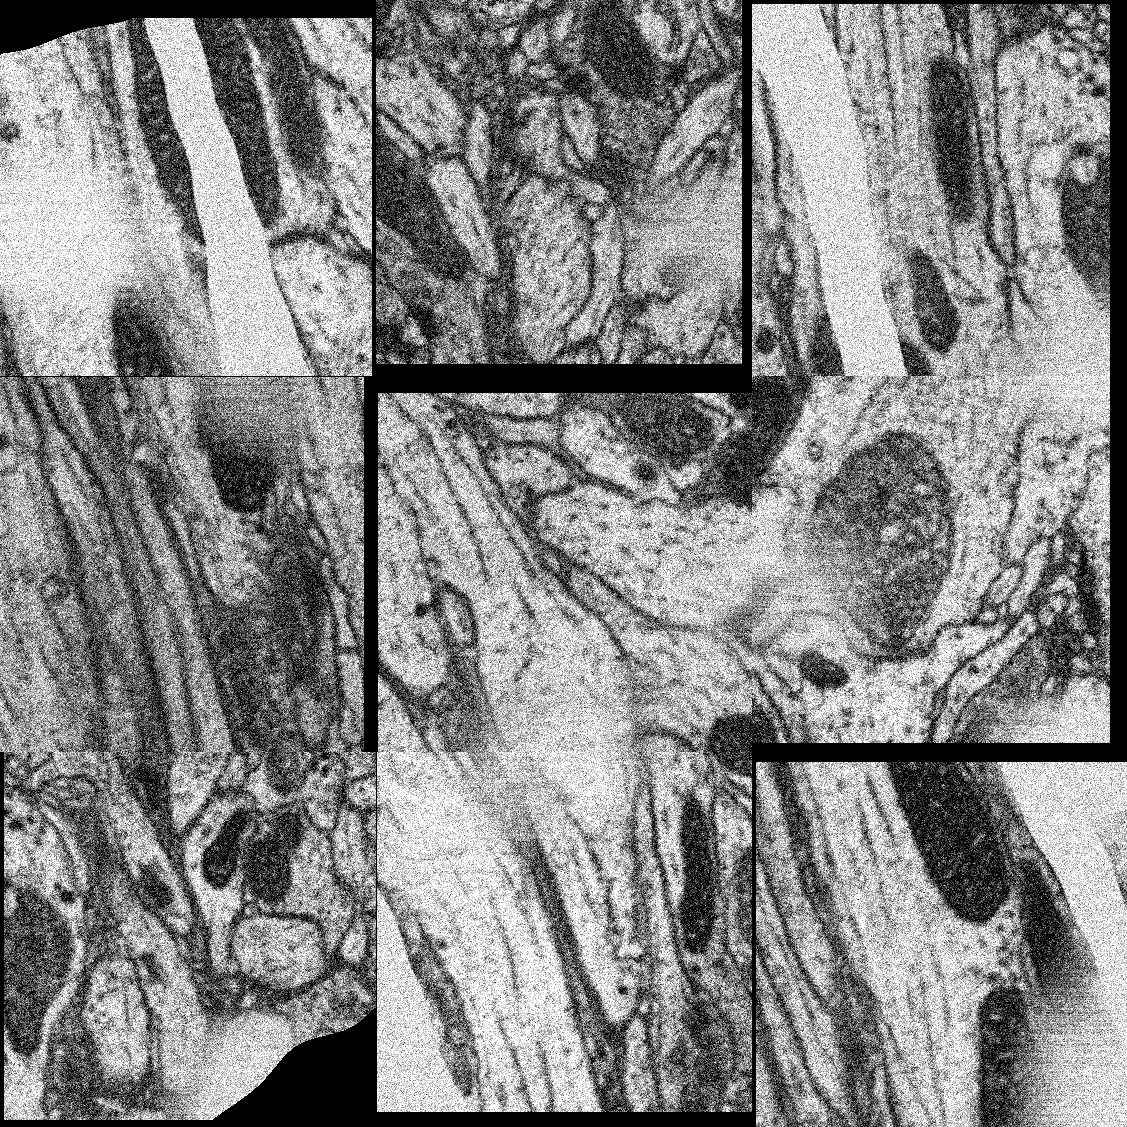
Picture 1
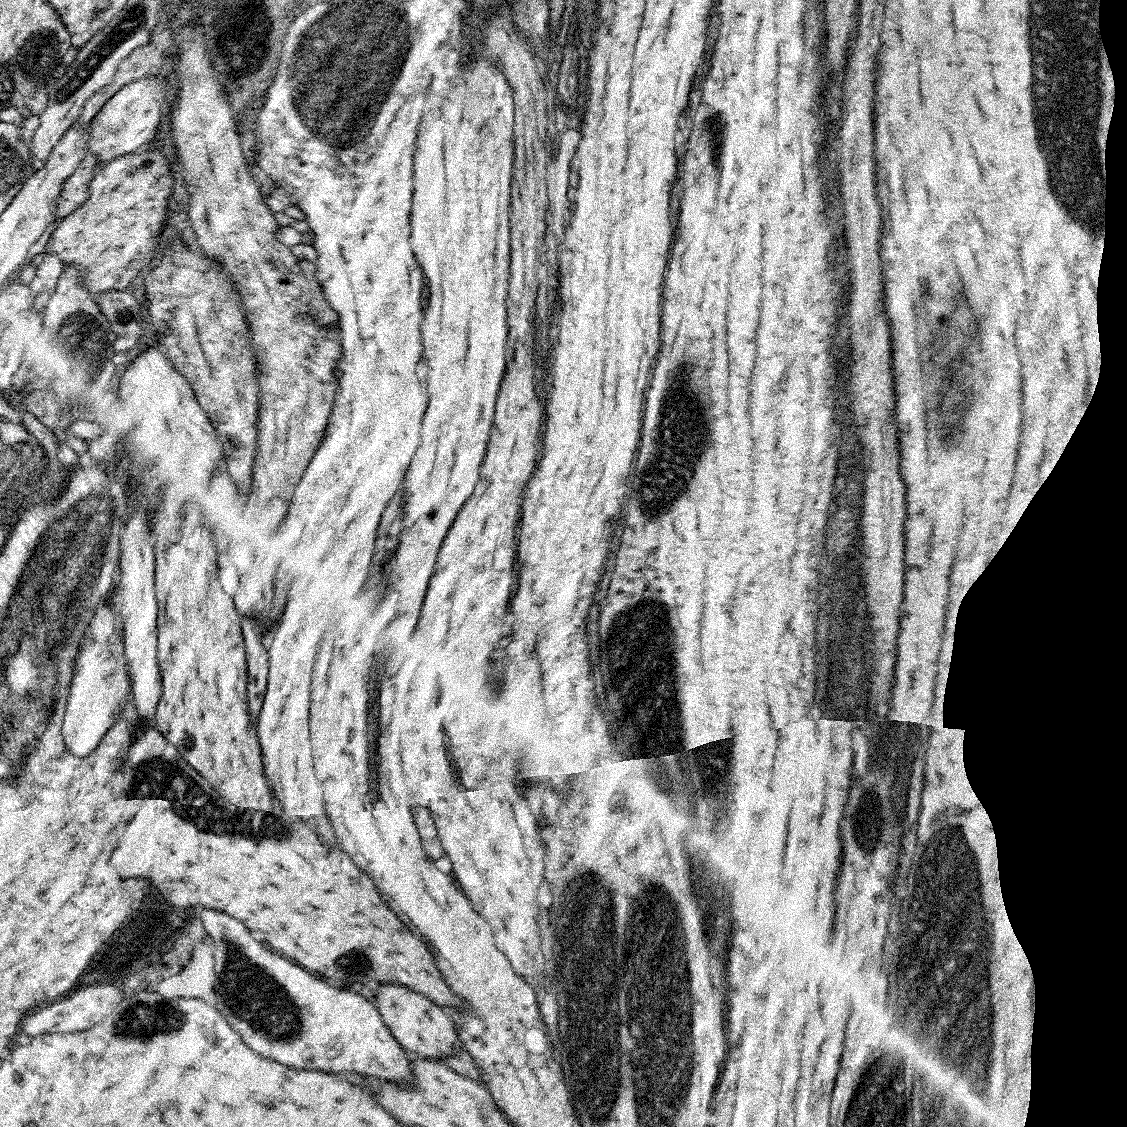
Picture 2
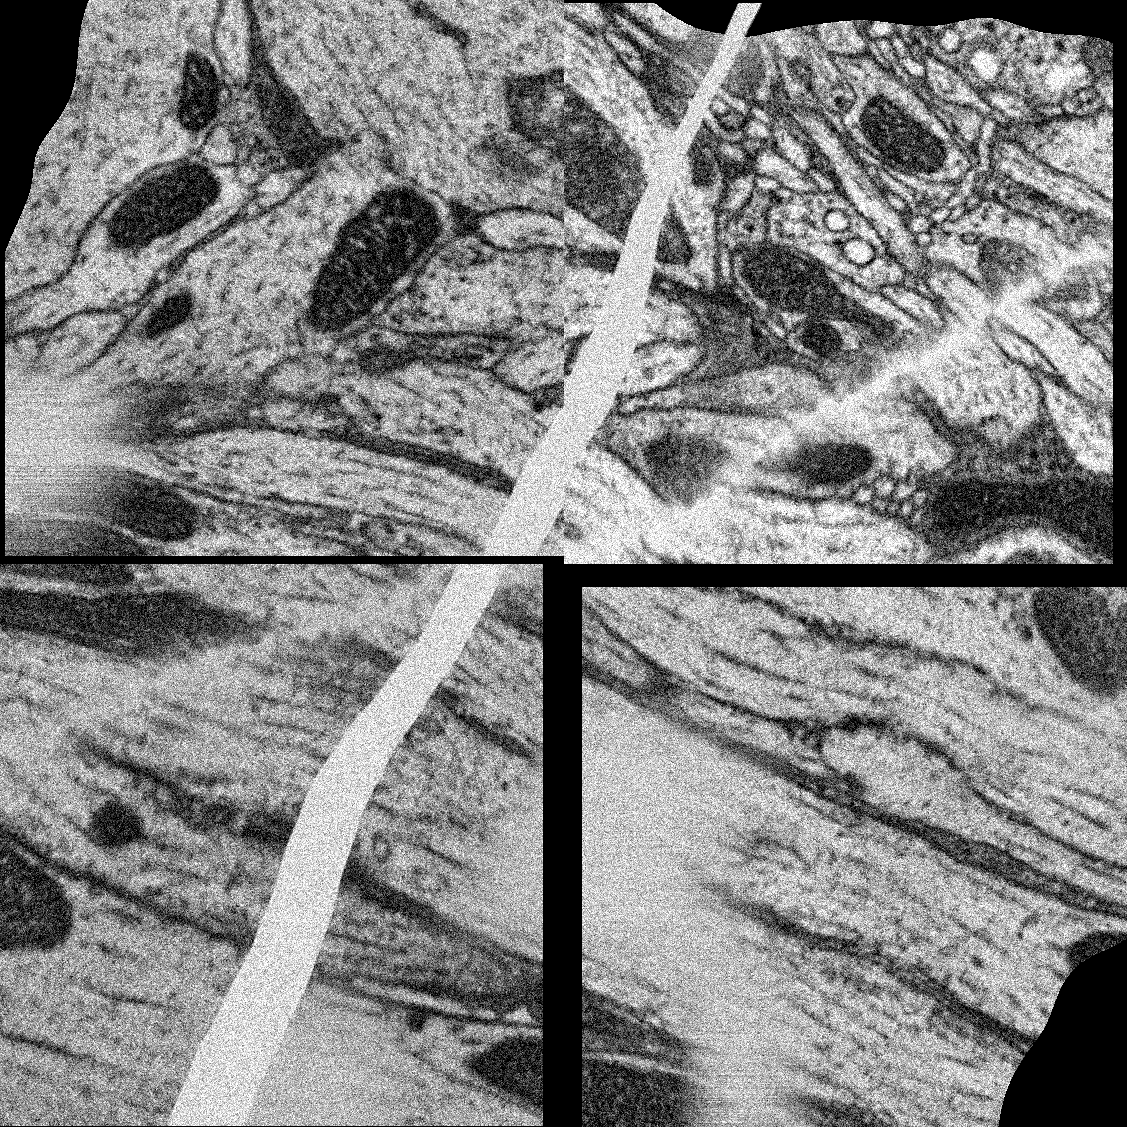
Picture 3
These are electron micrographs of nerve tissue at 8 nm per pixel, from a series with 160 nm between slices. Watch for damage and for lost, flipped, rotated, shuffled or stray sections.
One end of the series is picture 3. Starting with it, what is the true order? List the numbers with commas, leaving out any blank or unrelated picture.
3, 2, 1

